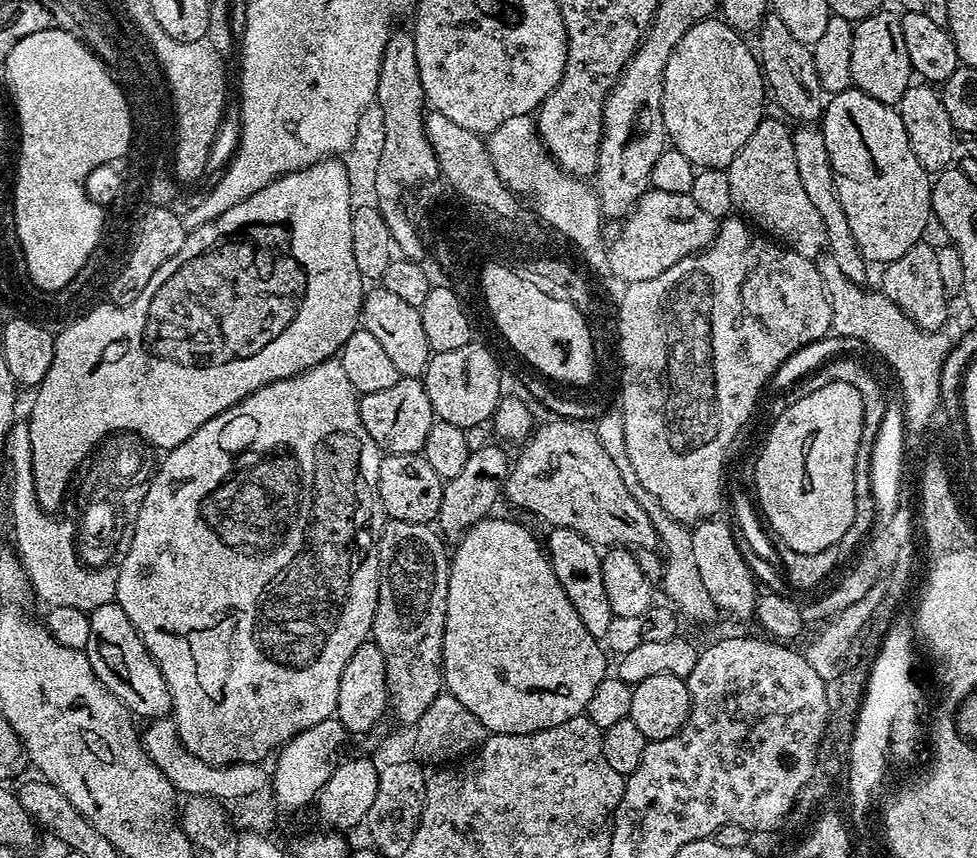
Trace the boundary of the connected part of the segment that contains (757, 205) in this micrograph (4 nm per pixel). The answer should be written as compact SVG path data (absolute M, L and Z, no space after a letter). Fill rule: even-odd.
M760 120L754 134L746 138L746 146L734 154L726 169L730 194L733 205L737 209L741 208L745 212L743 215L753 225L761 224L765 233L771 234L789 248L812 254L825 247L826 226L822 222L822 214L818 214L806 190L802 190L802 178L798 178L798 161L794 159L793 129L787 128L783 124L785 121L780 120Z

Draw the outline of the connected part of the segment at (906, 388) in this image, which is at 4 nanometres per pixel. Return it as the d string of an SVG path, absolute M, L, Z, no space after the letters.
M821 251L814 263L830 298L832 332L868 343L878 355L884 356L885 362L896 371L896 380L905 395L902 400L907 431L920 434L920 420L924 420L924 416L930 416L928 412L935 417L941 407L940 375L944 357L948 355L950 347L947 331L925 331L895 301L884 295L883 291L867 292L863 283L844 273L831 252Z

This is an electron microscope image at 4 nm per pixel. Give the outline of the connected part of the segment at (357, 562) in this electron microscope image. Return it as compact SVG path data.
M329 358L323 364L316 364L313 368L308 368L305 372L298 372L295 376L287 376L285 380L275 380L272 384L264 384L256 389L244 400L232 404L224 412L219 412L217 416L211 416L206 423L198 426L194 434L186 442L177 444L167 449L168 457L160 464L160 469L152 476L152 481L148 484L148 489L144 492L144 497L140 500L140 509L136 512L136 525L132 528L132 537L127 537L128 549L124 552L124 557L120 560L120 568L116 572L116 599L115 603L126 610L130 622L138 630L146 650L156 660L156 665L162 670L166 678L168 693L172 699L171 715L176 722L176 729L180 734L180 740L187 745L189 751L195 753L200 759L204 759L211 764L225 764L234 761L248 762L253 758L260 758L263 752L271 753L279 749L291 736L302 730L314 726L318 722L329 719L335 713L336 703L338 702L338 682L342 678L342 670L346 670L346 662L350 662L350 654L358 650L362 641L369 639L372 631L372 619L374 610L378 606L378 590L380 589L380 533L384 531L386 523L386 513L382 506L382 498L378 490L378 474L380 473L380 462L382 450L366 434L366 426L362 426L360 417L360 402L358 393L346 378L346 370L342 370L339 359Z

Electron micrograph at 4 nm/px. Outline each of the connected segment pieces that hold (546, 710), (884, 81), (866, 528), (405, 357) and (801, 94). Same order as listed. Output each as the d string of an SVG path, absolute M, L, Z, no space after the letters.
M485 518L473 524L463 536L459 537L457 544L460 545L457 546L456 552L454 548L450 556L446 622L444 623L444 659L442 661L444 683L447 691L468 707L489 733L534 732L538 728L548 728L551 724L568 720L571 716L581 715L587 709L590 694L594 694L594 686L598 686L598 682L604 680L606 675L605 649L597 637L588 633L586 626L582 624L582 618L578 618L578 610L574 610L570 598L566 598L566 590L562 590L541 541L539 544L532 537L531 530L523 528L516 520L492 519Z
M881 10L865 20L855 21L852 33L854 46L850 46L850 74L852 84L866 94L881 100L883 104L899 105L902 94L913 83L914 73L910 54L906 54L906 38L897 13Z
M839 356L829 359L823 366L818 368L814 376L815 386L826 386L826 382L830 381L850 381L859 390L859 394L862 395L863 400L862 433L858 442L858 450L855 451L854 522L850 522L849 529L846 530L839 543L841 555L844 556L848 556L848 553L852 549L855 551L861 545L861 542L871 533L875 525L874 518L878 515L878 509L871 489L871 455L873 454L873 445L889 403L888 396L885 396L881 384L870 373L865 372L863 366L854 358L856 357Z
M383 286L369 287L364 293L364 303L360 306L363 327L369 328L378 342L386 349L386 354L394 362L401 377L423 377L428 360L434 354L432 344L426 336L426 326L422 324L419 307L408 305L398 295Z
M774 14L765 15L755 36L765 85L770 89L771 99L773 96L777 106L785 112L783 115L800 120L796 122L819 121L826 107L826 93L818 82L818 70L814 70L811 47L798 42L798 38L794 38L794 34L790 34L788 27L783 24L782 18Z

